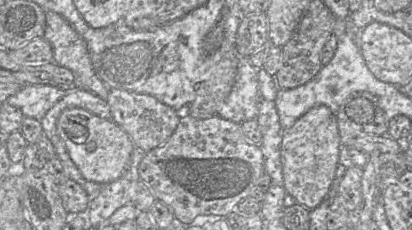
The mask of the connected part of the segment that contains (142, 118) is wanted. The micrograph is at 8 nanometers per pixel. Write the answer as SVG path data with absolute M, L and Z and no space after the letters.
M110 89L105 101L110 108L111 120L129 135L135 147L141 148L145 153L163 145L173 134L180 120L175 110L148 94Z

